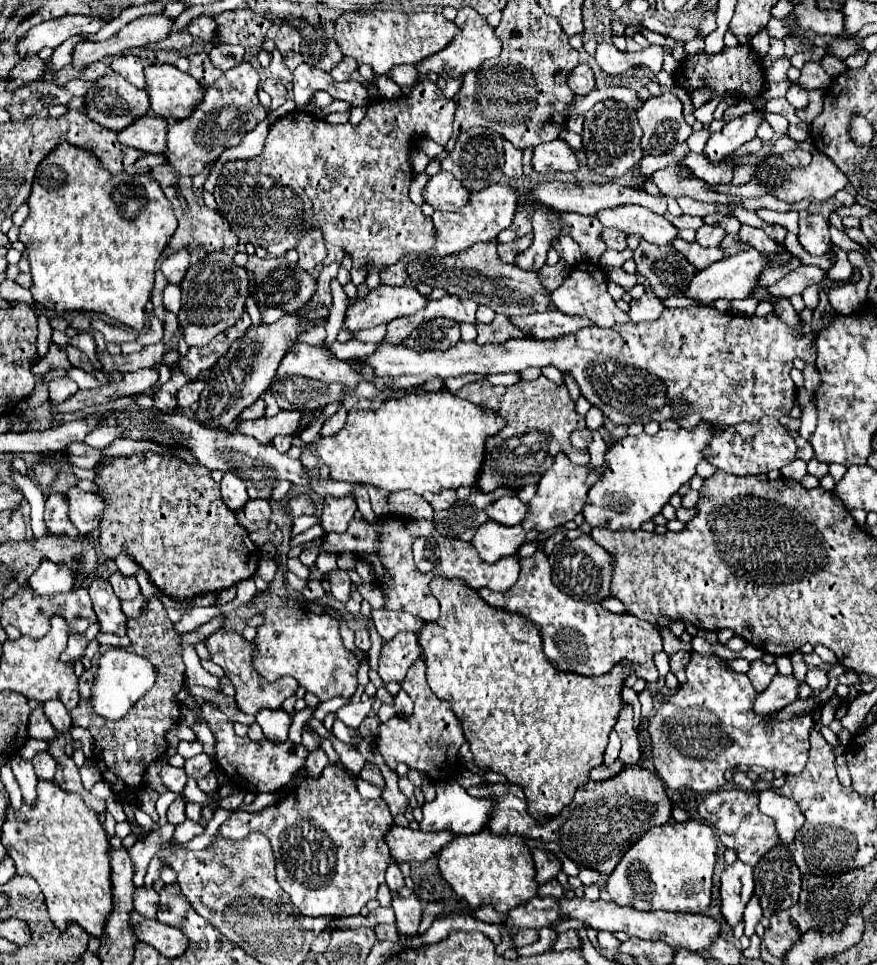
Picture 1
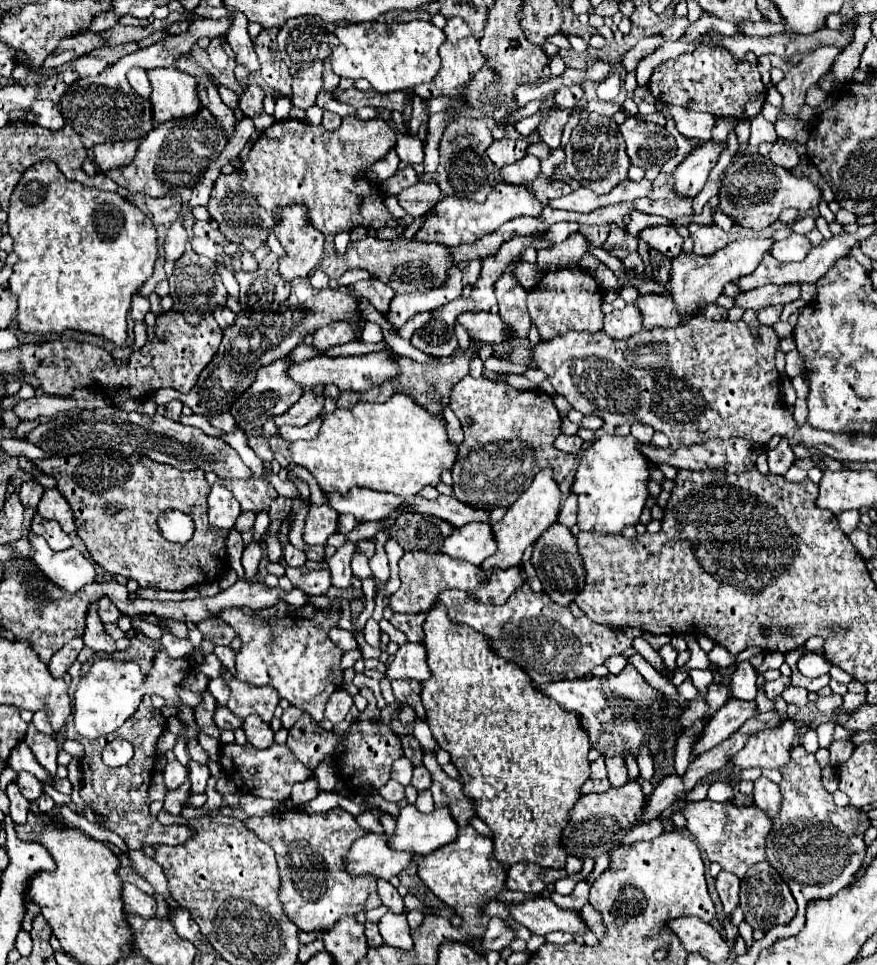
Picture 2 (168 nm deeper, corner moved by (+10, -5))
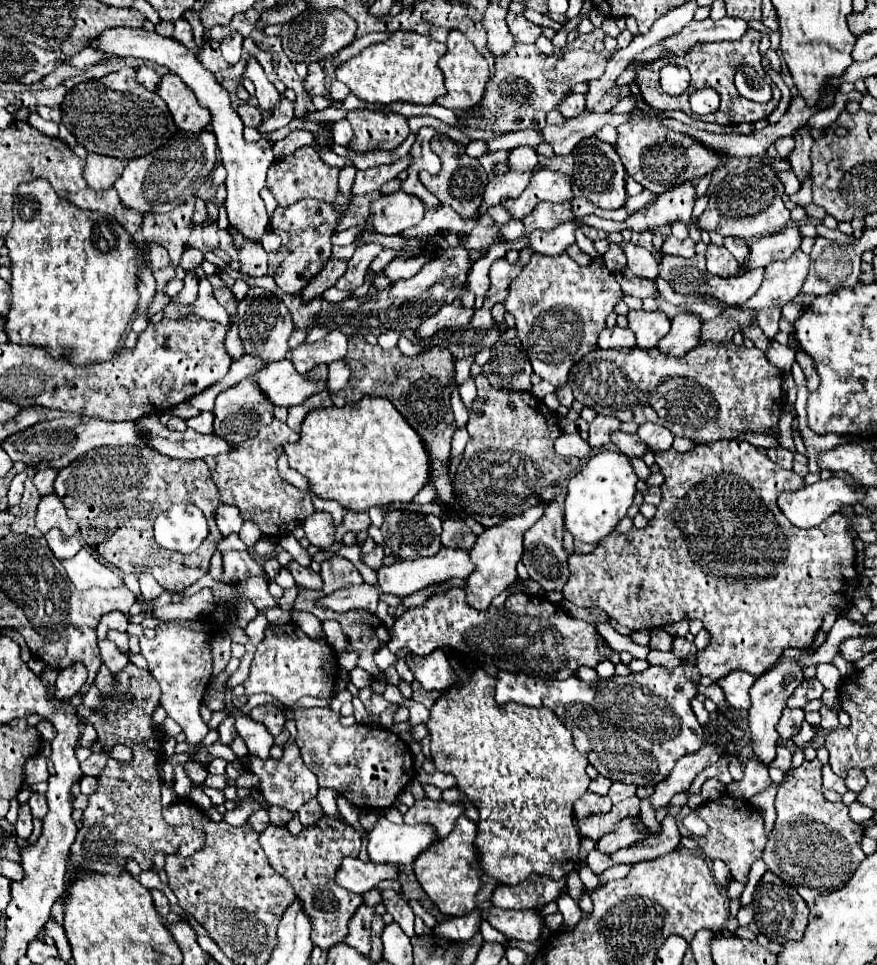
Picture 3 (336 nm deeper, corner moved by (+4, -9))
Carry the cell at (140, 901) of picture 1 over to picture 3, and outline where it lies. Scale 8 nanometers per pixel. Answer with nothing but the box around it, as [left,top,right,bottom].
[150,890,170,918]

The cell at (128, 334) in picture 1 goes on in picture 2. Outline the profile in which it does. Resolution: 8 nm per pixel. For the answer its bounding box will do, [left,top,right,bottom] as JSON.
[131,321,147,352]

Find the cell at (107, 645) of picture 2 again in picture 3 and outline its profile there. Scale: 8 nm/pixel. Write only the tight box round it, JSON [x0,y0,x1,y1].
[98,638,130,674]

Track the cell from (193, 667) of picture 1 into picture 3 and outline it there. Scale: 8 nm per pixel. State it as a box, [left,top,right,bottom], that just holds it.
[248,744,318,810]

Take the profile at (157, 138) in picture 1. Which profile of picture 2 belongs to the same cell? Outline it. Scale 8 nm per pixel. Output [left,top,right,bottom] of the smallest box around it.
[94,142,138,172]

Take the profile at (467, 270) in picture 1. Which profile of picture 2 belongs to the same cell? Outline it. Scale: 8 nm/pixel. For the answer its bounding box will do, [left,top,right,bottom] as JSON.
[320,238,450,294]

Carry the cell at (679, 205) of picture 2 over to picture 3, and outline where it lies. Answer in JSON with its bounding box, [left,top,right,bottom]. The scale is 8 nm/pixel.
[696,158,788,238]

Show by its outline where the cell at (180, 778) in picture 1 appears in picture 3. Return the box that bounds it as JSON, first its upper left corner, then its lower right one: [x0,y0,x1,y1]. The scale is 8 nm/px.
[184,760,208,784]

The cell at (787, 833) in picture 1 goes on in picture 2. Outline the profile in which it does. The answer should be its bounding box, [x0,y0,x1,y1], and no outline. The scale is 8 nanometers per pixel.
[754,776,780,818]

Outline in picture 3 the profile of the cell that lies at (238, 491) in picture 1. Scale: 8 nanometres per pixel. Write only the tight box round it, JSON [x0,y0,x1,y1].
[216,504,242,536]

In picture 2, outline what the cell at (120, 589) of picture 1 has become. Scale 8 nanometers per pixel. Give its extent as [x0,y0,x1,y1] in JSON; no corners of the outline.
[98,598,120,624]

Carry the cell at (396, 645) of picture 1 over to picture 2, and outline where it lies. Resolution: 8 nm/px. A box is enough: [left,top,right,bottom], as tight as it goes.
[386,642,430,682]

